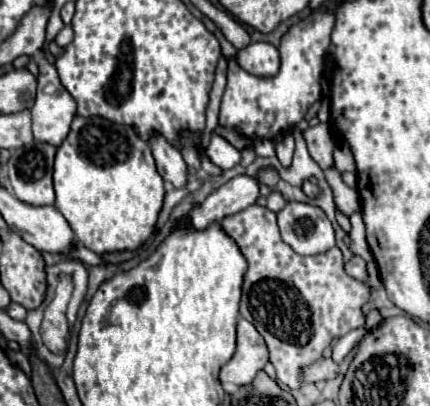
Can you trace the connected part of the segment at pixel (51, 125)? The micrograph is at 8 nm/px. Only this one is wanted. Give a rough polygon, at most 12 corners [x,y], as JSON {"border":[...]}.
{"border":[[43,50],[31,108],[37,142],[59,146],[75,100]]}

